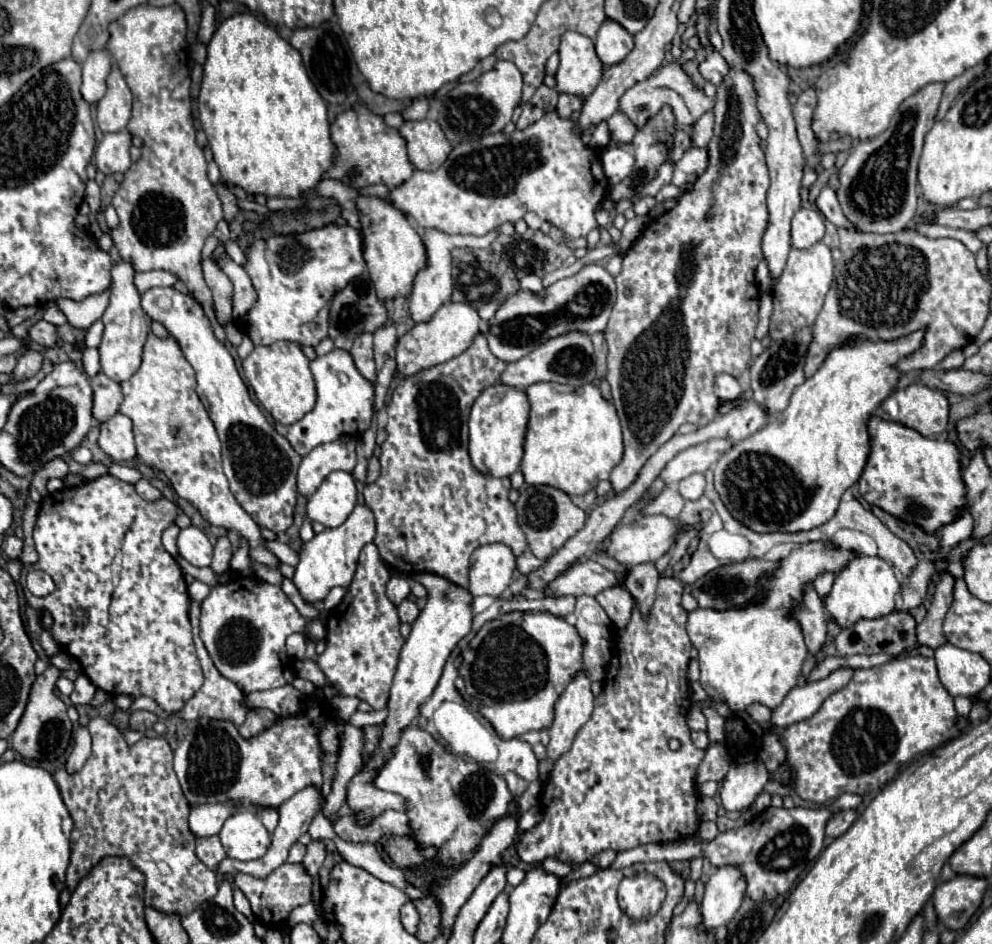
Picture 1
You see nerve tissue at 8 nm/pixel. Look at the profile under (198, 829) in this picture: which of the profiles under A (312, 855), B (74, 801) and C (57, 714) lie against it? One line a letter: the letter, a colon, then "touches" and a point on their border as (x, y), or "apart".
A: apart
B: touches (188, 824)
C: apart

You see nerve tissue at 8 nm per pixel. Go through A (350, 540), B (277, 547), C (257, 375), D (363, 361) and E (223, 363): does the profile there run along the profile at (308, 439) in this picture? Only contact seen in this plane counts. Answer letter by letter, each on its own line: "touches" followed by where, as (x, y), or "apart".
A: apart
B: apart
C: touches (309, 410)
D: touches (358, 369)
E: touches (286, 440)

